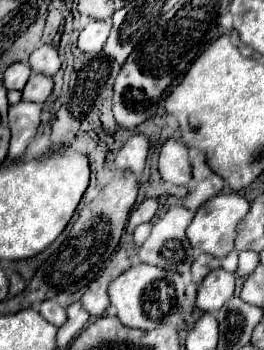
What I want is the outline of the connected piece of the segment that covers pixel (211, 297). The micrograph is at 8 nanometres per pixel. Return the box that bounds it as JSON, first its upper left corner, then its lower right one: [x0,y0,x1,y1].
[196,269,236,313]

